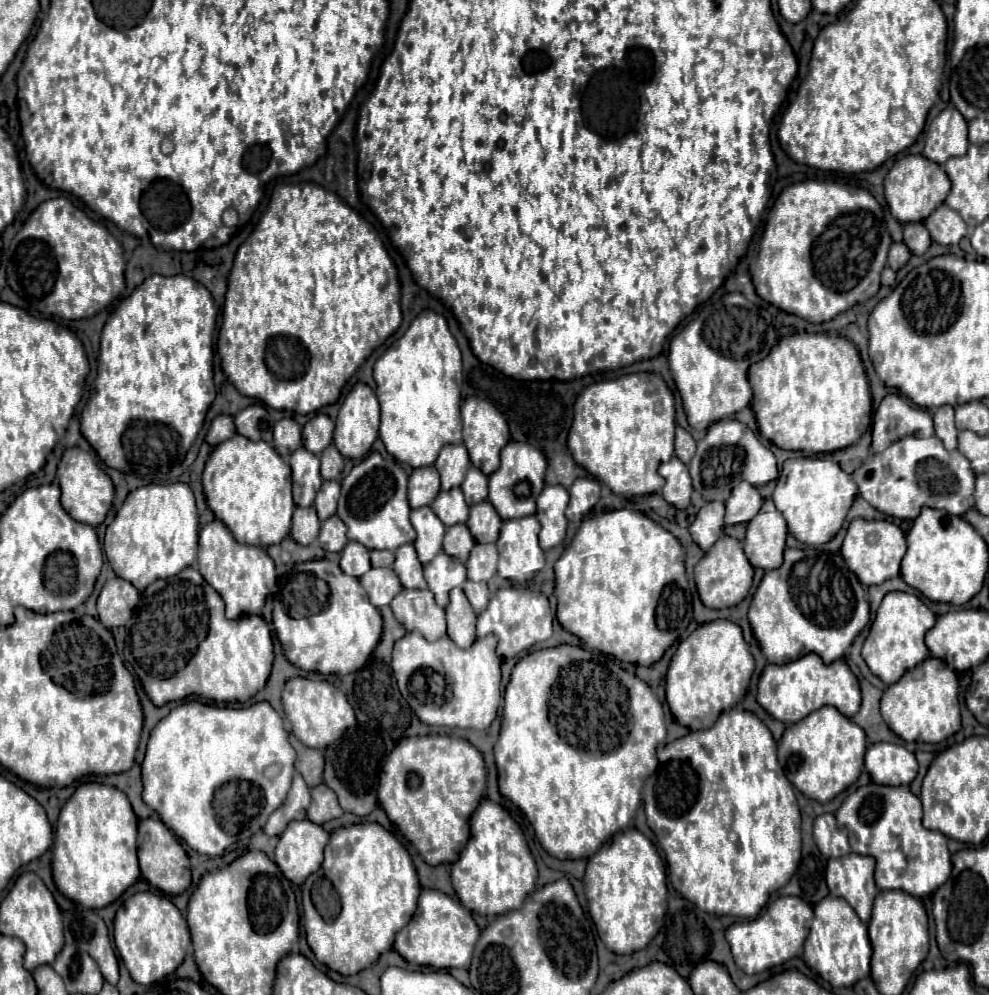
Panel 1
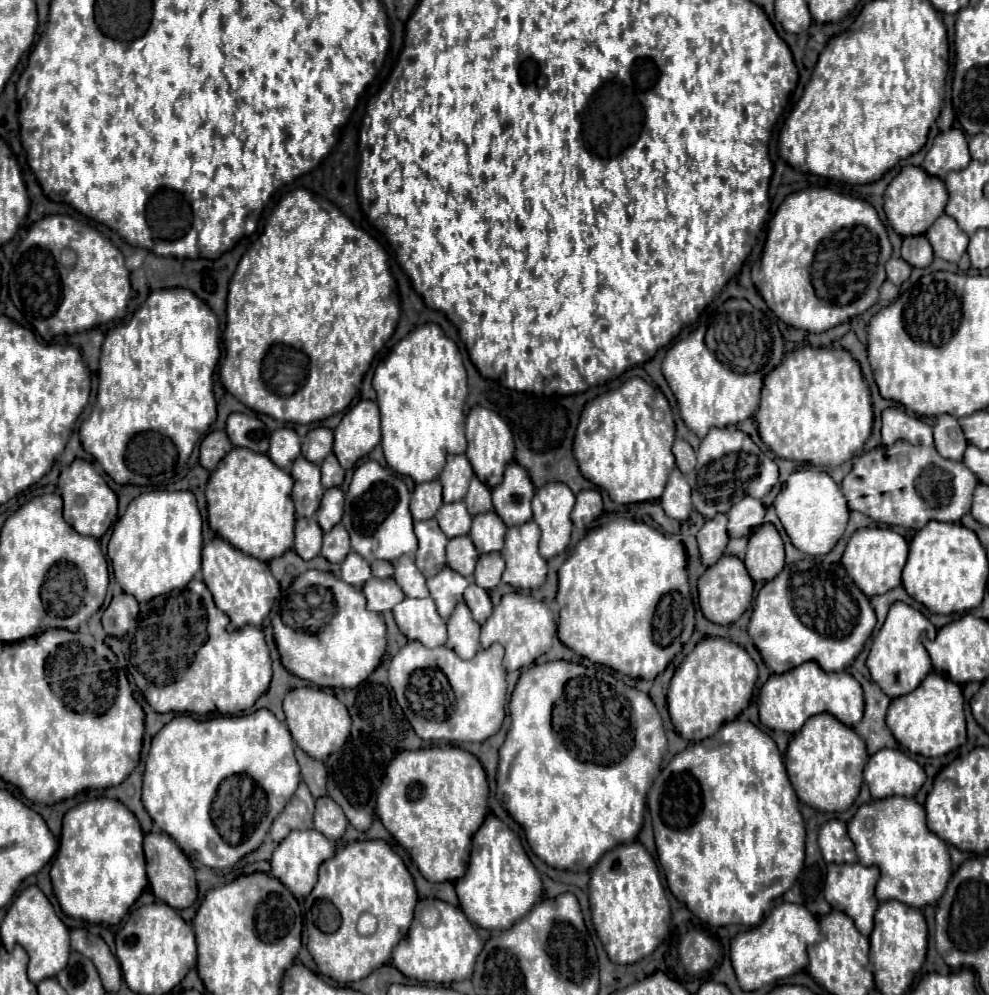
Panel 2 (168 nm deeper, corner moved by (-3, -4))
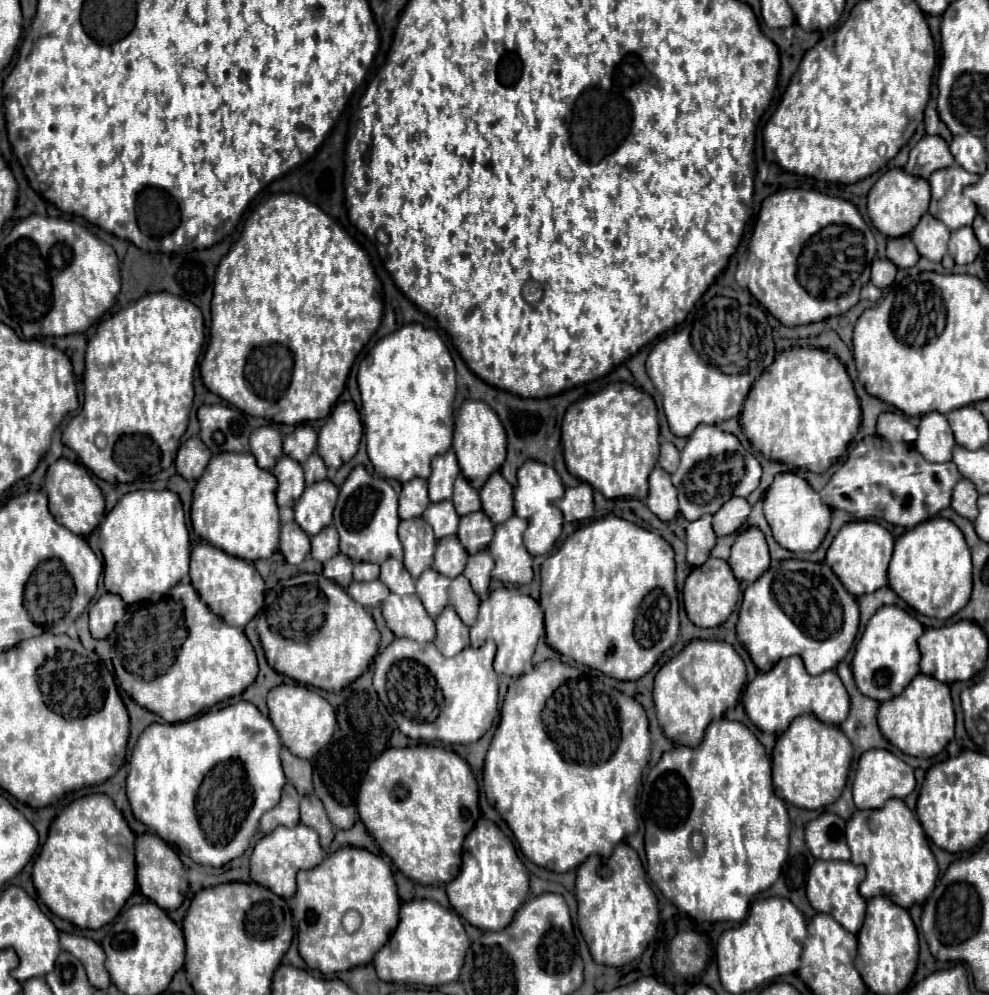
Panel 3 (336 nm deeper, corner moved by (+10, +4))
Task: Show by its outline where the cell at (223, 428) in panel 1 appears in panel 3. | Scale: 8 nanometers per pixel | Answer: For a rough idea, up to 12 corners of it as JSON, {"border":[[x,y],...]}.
{"border":[[201,438],[181,444],[177,472],[187,482],[201,478],[211,452]]}

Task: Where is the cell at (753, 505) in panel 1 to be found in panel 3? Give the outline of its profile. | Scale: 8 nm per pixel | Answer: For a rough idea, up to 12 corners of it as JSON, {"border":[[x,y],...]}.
{"border":[[733,496],[713,516],[717,536],[737,532],[751,506]]}

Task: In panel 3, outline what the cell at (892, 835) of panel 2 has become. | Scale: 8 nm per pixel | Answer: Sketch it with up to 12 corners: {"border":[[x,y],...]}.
{"border":[[903,800],[855,812],[845,836],[865,900],[909,908],[939,868]]}

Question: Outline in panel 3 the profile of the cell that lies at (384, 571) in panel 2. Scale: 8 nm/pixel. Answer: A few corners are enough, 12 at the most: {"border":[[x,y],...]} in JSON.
{"border":[[361,562],[353,568],[355,582],[379,578],[377,564]]}

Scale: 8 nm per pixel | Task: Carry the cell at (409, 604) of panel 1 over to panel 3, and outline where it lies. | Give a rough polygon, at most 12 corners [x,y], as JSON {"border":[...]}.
{"border":[[389,594],[383,618],[397,638],[433,642],[435,622],[415,594]]}

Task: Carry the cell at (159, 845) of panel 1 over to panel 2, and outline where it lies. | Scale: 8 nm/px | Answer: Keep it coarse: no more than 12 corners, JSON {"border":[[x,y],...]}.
{"border":[[162,830],[144,836],[154,896],[176,910],[198,896],[194,868]]}

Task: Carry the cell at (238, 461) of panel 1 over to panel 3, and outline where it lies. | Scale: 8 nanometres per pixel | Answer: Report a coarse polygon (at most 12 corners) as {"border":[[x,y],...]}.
{"border":[[253,454],[197,480],[199,538],[255,562],[279,548],[277,480]]}

